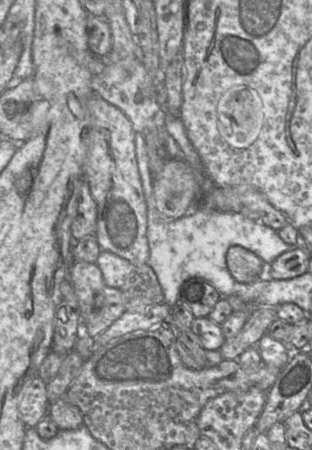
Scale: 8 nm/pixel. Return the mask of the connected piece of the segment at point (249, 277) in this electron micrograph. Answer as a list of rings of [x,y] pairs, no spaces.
[[[231,246],[226,254],[226,265],[231,276],[239,283],[252,283],[258,279],[271,280],[264,275],[265,262],[251,251]]]

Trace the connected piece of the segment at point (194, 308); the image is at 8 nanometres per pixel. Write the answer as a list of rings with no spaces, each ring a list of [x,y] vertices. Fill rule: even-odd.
[[[192,277],[185,280],[178,293],[178,303],[186,305],[194,318],[206,318],[221,295],[208,281]]]

